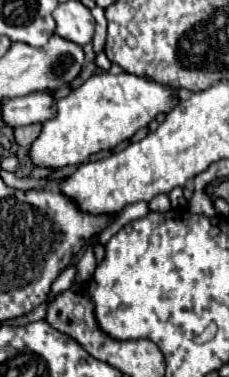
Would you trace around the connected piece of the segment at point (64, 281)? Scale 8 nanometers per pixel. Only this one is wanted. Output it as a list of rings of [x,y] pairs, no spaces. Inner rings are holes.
[[[67,267],[67,269],[63,270],[63,273],[55,279],[55,283],[51,285],[51,293],[49,293],[49,299],[51,297],[55,297],[55,295],[59,295],[59,293],[63,293],[63,291],[67,291],[69,287],[75,281],[75,267]]]

